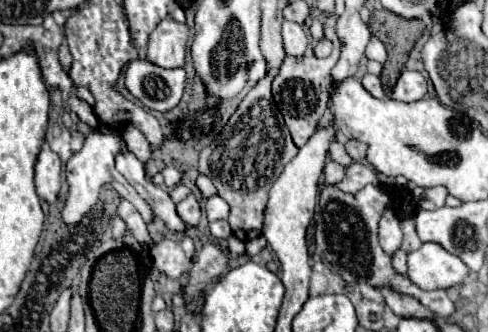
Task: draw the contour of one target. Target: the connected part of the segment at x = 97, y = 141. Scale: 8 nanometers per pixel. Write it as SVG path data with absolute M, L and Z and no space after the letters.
M91 132L87 138L85 138L85 144L83 148L73 154L73 158L67 162L67 184L69 184L69 196L65 200L65 206L63 206L63 212L61 212L61 220L67 224L67 226L75 226L81 222L81 218L85 218L97 204L97 196L99 196L99 190L105 182L113 182L115 180L115 190L125 196L127 200L133 202L133 206L139 210L139 214L143 216L143 220L147 224L153 222L155 214L151 210L151 206L137 194L137 190L117 172L115 168L115 158L117 154L123 150L125 142L121 136L111 136L111 134L99 134L99 132Z

